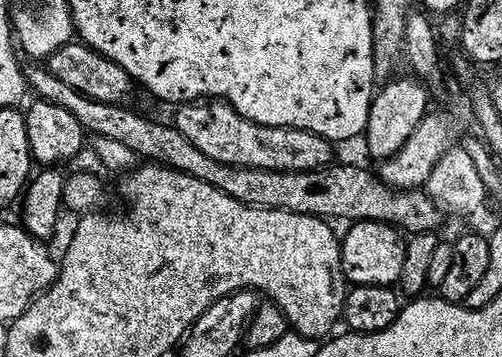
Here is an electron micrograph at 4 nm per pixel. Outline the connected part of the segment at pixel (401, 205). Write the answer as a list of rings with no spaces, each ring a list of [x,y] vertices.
[[[34,65],[36,67],[28,69],[26,74],[27,84],[38,93],[41,100],[50,101],[53,105],[59,106],[66,113],[70,113],[77,118],[83,125],[83,128],[93,131],[93,129],[102,136],[103,140],[124,143],[126,147],[135,153],[139,158],[150,159],[152,163],[159,166],[176,170],[178,173],[186,173],[188,176],[200,179],[206,185],[214,189],[221,190],[228,194],[232,199],[236,199],[242,205],[256,205],[264,209],[287,209],[290,213],[309,213],[311,217],[321,217],[323,219],[335,219],[339,217],[345,223],[357,223],[359,221],[380,221],[391,227],[397,227],[399,230],[411,229],[411,234],[426,235],[431,231],[437,230],[440,225],[438,221],[439,206],[425,192],[422,191],[403,191],[393,189],[382,182],[382,178],[370,173],[366,169],[342,169],[339,173],[334,173],[322,185],[321,172],[318,171],[273,171],[270,169],[240,169],[236,165],[220,164],[202,151],[197,151],[192,143],[181,135],[180,131],[173,124],[160,123],[152,121],[150,118],[130,111],[125,106],[108,105],[102,102],[94,101],[81,90],[78,90],[71,82],[65,78],[58,77],[51,72],[48,67]]]

